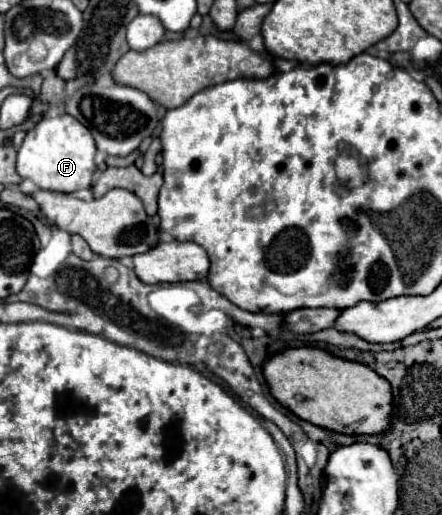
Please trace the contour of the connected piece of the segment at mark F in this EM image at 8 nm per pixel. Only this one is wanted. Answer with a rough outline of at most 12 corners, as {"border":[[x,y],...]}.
{"border":[[68,113],[42,117],[16,171],[40,189],[90,187],[96,143]]}

